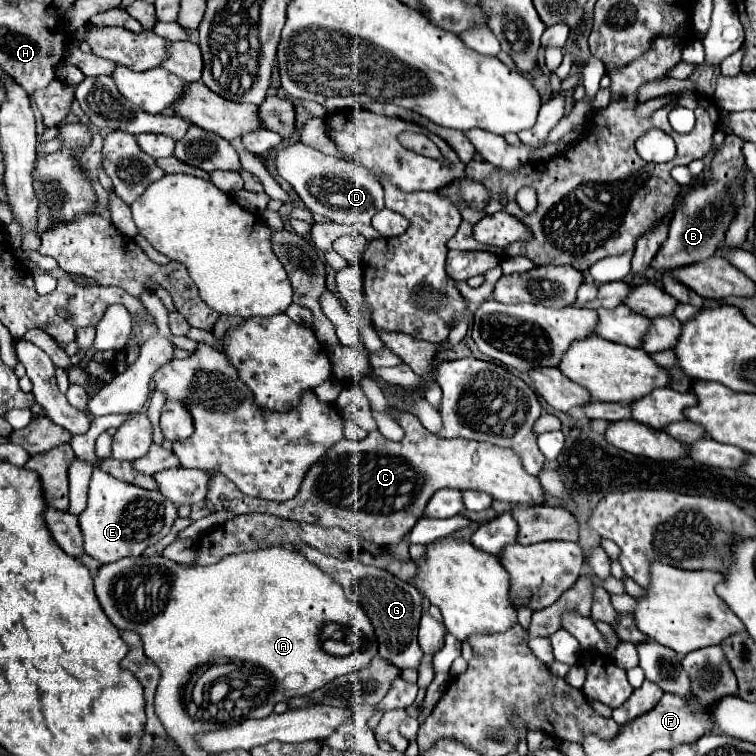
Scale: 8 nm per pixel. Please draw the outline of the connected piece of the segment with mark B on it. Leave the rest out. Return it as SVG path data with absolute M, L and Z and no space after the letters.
M726 136L722 148L714 152L712 158L712 180L702 186L692 186L682 200L676 204L676 212L670 220L670 232L668 240L662 244L660 252L652 260L652 268L664 272L664 268L676 268L692 262L706 260L714 256L716 248L724 242L724 232L736 212L736 208L742 204L742 184L744 184L744 156L740 152L742 140L736 136Z

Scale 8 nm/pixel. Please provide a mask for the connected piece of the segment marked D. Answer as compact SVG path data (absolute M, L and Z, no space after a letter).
M294 142L278 150L276 170L296 190L312 214L326 216L336 224L370 224L372 216L384 208L384 192L372 172L358 162L326 156L324 152L302 142Z

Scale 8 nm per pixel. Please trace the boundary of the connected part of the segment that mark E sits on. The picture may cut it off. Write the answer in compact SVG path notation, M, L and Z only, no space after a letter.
M94 468L88 488L88 506L78 516L84 536L84 552L102 564L120 560L124 556L140 556L148 546L156 544L170 532L176 516L176 506L164 500L158 490L144 490L126 484L108 476L100 468Z

